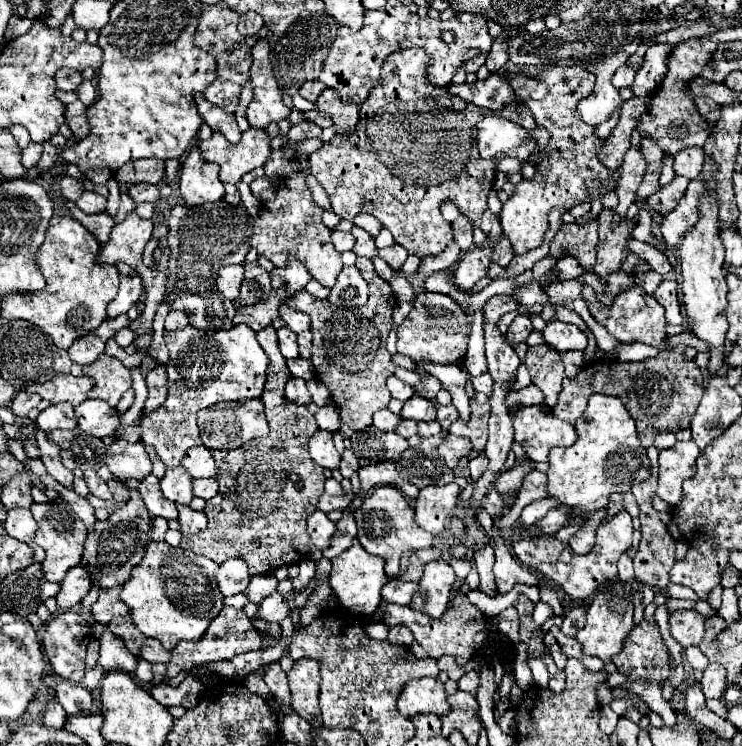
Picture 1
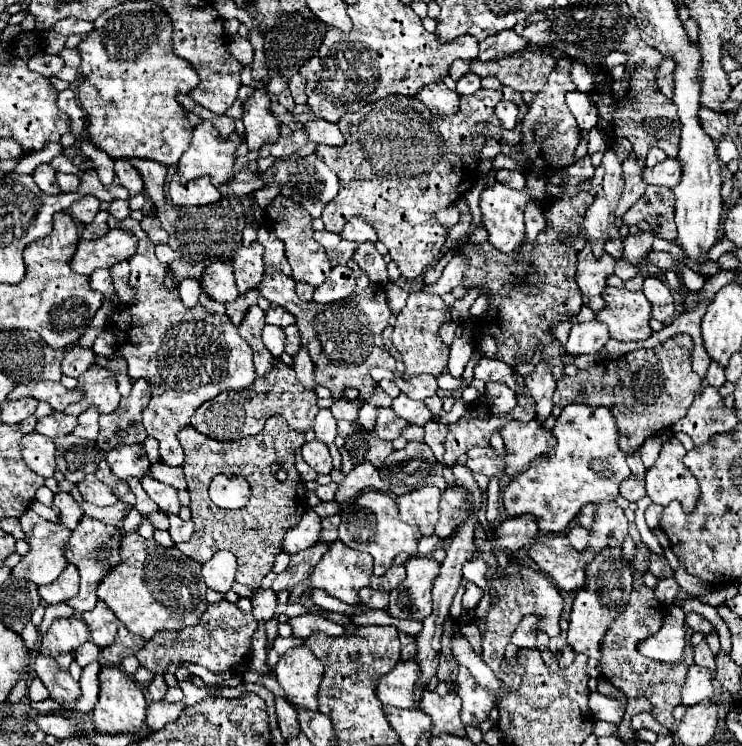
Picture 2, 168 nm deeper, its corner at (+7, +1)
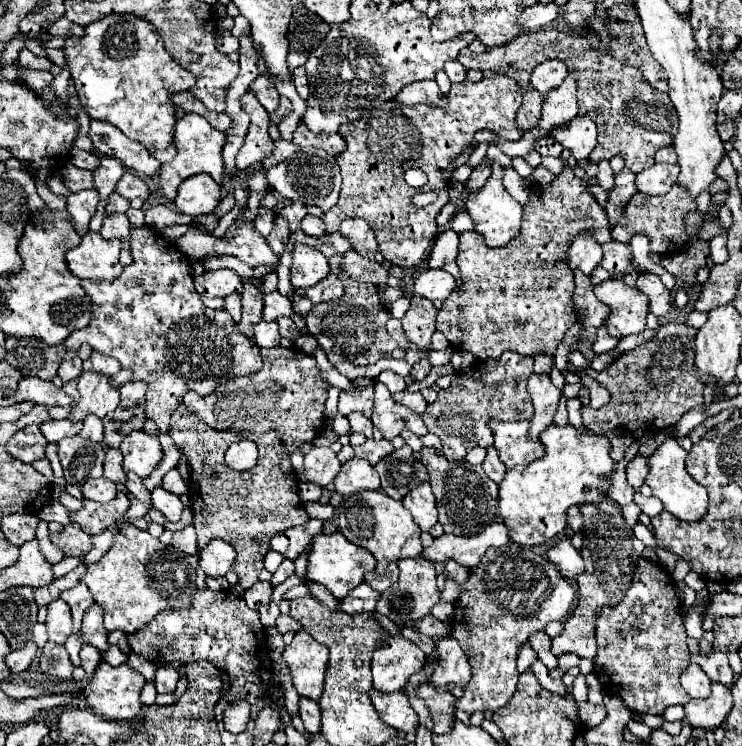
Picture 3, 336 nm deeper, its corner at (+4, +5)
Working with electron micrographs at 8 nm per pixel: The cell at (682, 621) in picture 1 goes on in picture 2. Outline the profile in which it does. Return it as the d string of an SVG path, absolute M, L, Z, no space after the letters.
M688 613L686 615L686 627L692 631L692 633L710 633L710 629L712 629L712 625L710 625L710 621L708 619L704 619L702 615L698 615L698 613Z

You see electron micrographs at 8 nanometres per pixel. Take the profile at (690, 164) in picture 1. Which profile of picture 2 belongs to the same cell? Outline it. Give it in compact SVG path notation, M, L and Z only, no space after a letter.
M668 157L666 161L658 163L652 169L644 169L644 179L648 181L648 185L674 187L678 185L680 177L682 177L682 163L674 157Z

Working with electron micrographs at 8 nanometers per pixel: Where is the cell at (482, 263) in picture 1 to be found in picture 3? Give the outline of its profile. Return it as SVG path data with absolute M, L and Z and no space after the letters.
M425 269L419 273L413 285L413 293L425 297L429 301L445 301L455 287L455 279L451 273L441 269Z

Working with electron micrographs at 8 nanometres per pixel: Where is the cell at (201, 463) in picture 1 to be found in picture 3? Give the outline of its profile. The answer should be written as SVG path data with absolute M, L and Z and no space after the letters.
M171 469L169 473L165 473L163 477L163 489L175 493L175 495L183 495L187 493L187 483L181 479L179 471L177 469Z

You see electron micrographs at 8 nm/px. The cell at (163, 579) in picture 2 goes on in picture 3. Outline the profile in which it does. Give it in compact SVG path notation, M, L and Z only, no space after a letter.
M125 523L115 535L111 549L81 575L81 583L87 585L95 603L105 609L105 629L133 633L141 625L149 623L159 611L185 609L189 607L191 595L197 591L195 569L199 567L197 557L189 557L171 545L163 545L147 531Z

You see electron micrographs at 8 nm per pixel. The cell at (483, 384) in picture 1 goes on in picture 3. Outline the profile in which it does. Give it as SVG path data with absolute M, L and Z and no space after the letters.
M445 349L445 351L431 351L431 355L429 355L429 363L431 365L445 365L445 363L449 363L449 359L451 359L451 355L453 355L453 349Z

